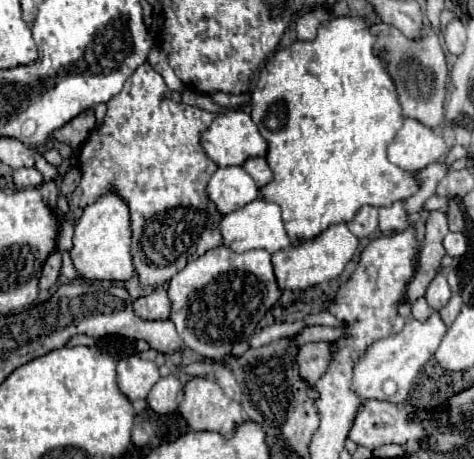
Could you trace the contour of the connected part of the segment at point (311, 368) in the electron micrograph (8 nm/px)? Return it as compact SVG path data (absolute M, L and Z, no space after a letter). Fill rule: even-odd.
M317 342L317 344L305 344L299 348L299 372L301 376L315 386L315 382L325 374L327 364L333 358L333 344L331 342Z

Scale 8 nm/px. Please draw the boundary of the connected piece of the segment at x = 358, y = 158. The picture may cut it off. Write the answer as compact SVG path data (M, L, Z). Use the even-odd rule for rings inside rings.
M363 16L325 20L315 40L297 40L269 58L259 74L257 88L251 92L253 122L269 142L265 160L275 174L273 180L261 188L261 198L281 206L285 230L291 238L315 238L331 224L351 222L365 204L375 208L391 206L393 202L411 198L421 188L413 172L401 170L387 160L387 146L405 118L401 114L395 82L387 72L387 62L383 54L375 52L379 36L369 32L371 26L373 22Z

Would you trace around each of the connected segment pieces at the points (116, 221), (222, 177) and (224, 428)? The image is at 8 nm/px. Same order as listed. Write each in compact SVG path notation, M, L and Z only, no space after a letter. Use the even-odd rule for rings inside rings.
M113 188L83 210L83 216L75 226L71 258L79 276L87 280L127 282L135 276L131 258L131 214L127 202Z
M243 166L217 168L207 184L207 194L221 214L231 214L259 196L259 188Z
M193 378L191 382L185 384L185 398L179 404L179 412L187 420L191 430L217 432L223 438L231 438L235 434L237 426L241 426L241 422L245 422L241 404L227 398L225 392L221 390L221 386L217 386L217 382L211 382L207 378Z

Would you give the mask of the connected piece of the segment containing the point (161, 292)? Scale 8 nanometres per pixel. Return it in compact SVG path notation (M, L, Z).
M157 288L149 296L137 298L133 302L133 308L145 320L165 320L171 314L171 302L165 288Z

